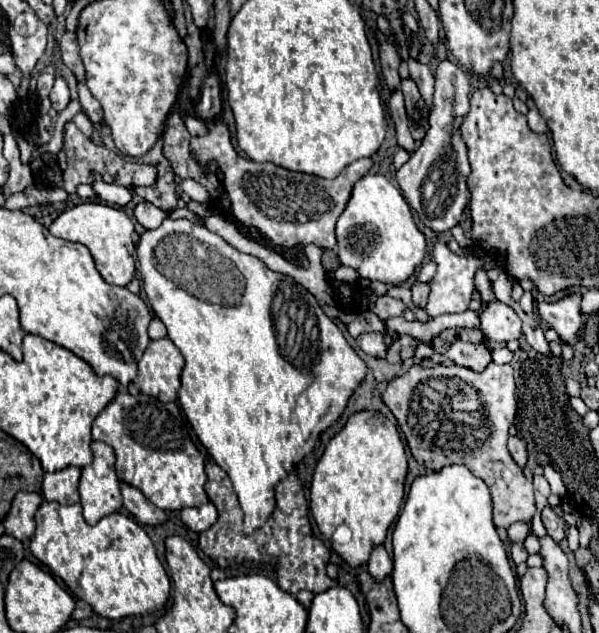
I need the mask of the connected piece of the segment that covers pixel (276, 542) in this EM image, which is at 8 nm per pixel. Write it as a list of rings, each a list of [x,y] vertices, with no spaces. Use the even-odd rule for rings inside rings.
[[[208,462],[206,476],[208,476],[206,494],[208,494],[210,502],[218,508],[218,520],[212,528],[208,528],[206,532],[200,532],[198,544],[200,544],[202,552],[214,564],[230,566],[232,558],[236,558],[238,562],[248,560],[248,562],[276,564],[276,584],[292,596],[296,596],[300,590],[306,590],[306,588],[310,592],[318,594],[318,592],[324,592],[324,590],[336,586],[336,582],[332,578],[328,578],[328,574],[326,574],[330,550],[326,548],[326,544],[322,540],[318,540],[314,536],[310,520],[308,520],[308,502],[304,498],[302,482],[298,478],[298,466],[294,466],[288,472],[288,476],[276,484],[276,488],[274,488],[276,508],[270,514],[270,518],[264,522],[264,526],[260,526],[250,536],[246,536],[242,532],[244,512],[238,504],[236,492],[232,488],[232,482],[226,476],[226,472],[216,462]]]

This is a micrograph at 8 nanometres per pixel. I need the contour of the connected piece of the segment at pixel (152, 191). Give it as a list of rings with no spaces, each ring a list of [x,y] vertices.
[[[162,138],[154,144],[154,148],[140,158],[144,164],[156,166],[156,182],[152,186],[136,186],[134,192],[144,198],[146,202],[152,202],[154,206],[162,210],[174,210],[176,208],[176,184],[174,184],[174,170],[170,162],[162,154]]]

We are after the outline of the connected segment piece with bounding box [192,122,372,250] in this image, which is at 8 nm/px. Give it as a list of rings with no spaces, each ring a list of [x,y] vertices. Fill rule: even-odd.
[[[208,122],[208,136],[192,138],[192,152],[200,164],[216,160],[224,174],[224,188],[232,202],[234,216],[246,224],[260,230],[260,234],[276,246],[296,246],[296,244],[316,244],[320,248],[336,250],[334,226],[338,216],[344,212],[352,186],[370,172],[372,158],[360,158],[352,162],[338,178],[326,180],[302,172],[292,172],[276,164],[252,162],[238,156],[230,142],[230,132],[222,122]]]

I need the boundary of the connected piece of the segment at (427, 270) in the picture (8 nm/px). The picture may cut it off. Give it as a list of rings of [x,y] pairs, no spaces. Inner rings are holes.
[[[426,260],[426,262],[422,264],[422,268],[420,268],[420,272],[416,274],[416,280],[420,280],[420,282],[430,282],[430,280],[434,278],[434,274],[436,274],[436,262]]]

